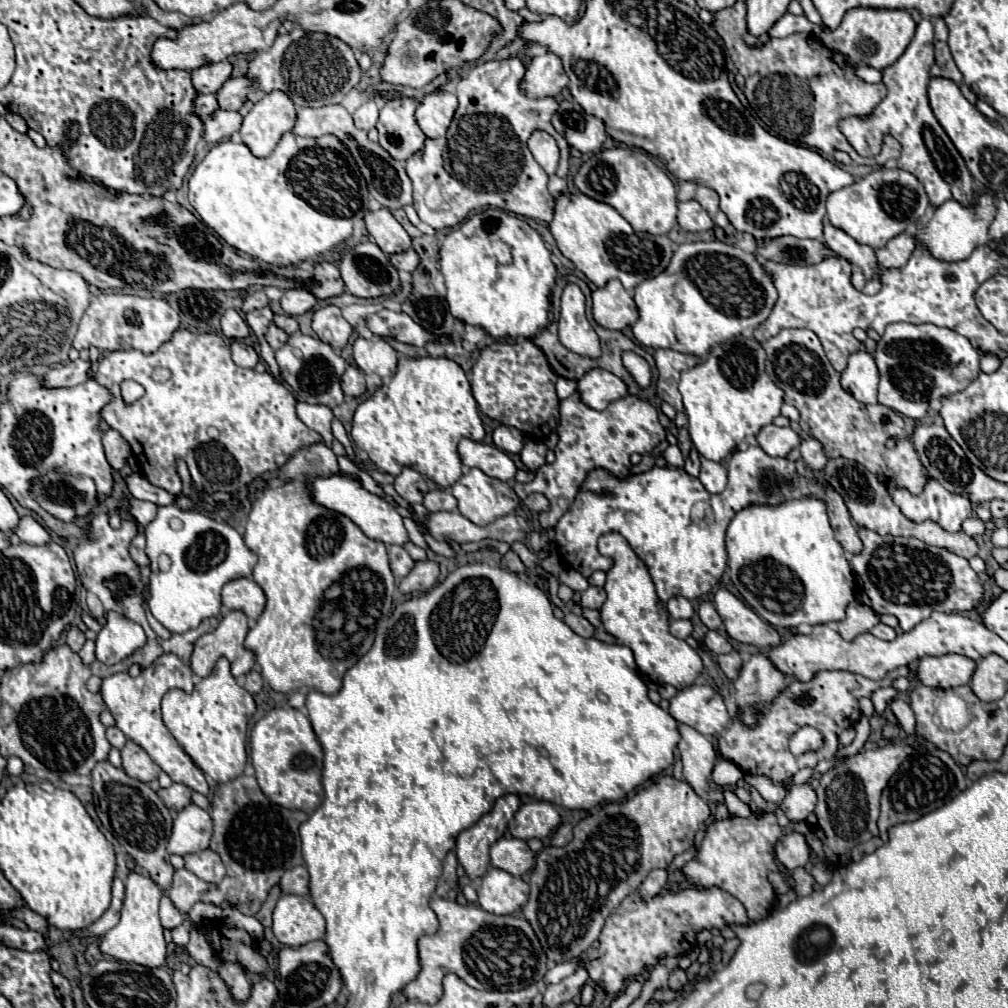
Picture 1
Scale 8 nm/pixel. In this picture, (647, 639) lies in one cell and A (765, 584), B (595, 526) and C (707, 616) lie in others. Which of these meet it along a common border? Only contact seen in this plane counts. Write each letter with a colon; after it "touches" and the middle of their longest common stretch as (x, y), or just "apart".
A: apart
B: touches (635, 555)
C: apart

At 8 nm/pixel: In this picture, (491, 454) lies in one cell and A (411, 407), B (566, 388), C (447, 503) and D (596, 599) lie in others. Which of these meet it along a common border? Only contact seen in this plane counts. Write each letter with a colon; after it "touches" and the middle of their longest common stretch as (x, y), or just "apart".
A: touches (458, 445)
B: apart
C: apart
D: apart

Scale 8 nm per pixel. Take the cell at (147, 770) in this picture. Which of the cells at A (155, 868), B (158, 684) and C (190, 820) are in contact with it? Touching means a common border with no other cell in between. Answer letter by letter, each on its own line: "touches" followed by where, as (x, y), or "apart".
A: touches (134, 777)
B: touches (145, 751)
C: apart

